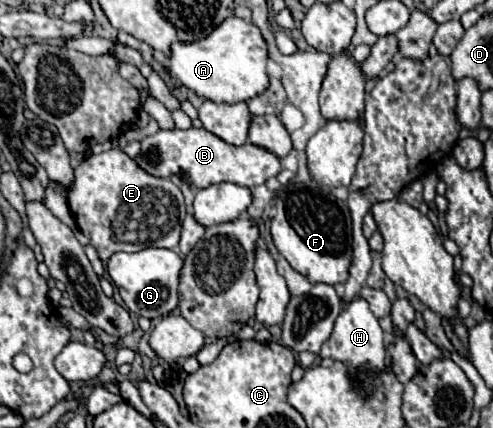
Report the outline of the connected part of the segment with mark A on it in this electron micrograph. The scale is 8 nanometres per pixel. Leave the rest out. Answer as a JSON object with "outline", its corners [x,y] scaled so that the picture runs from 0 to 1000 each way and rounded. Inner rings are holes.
{"outline":[[[465,37],[456,42],[428,79],[420,79],[408,93],[396,98],[351,98],[347,103],[347,131],[343,131],[343,154],[339,154],[339,173],[367,201],[391,210],[404,229],[416,234],[432,234],[432,238],[489,238],[489,234],[509,234],[521,220],[529,220],[542,201],[546,201],[546,182],[542,182],[542,103],[525,75],[525,65],[509,51],[497,51],[489,42]]]}

